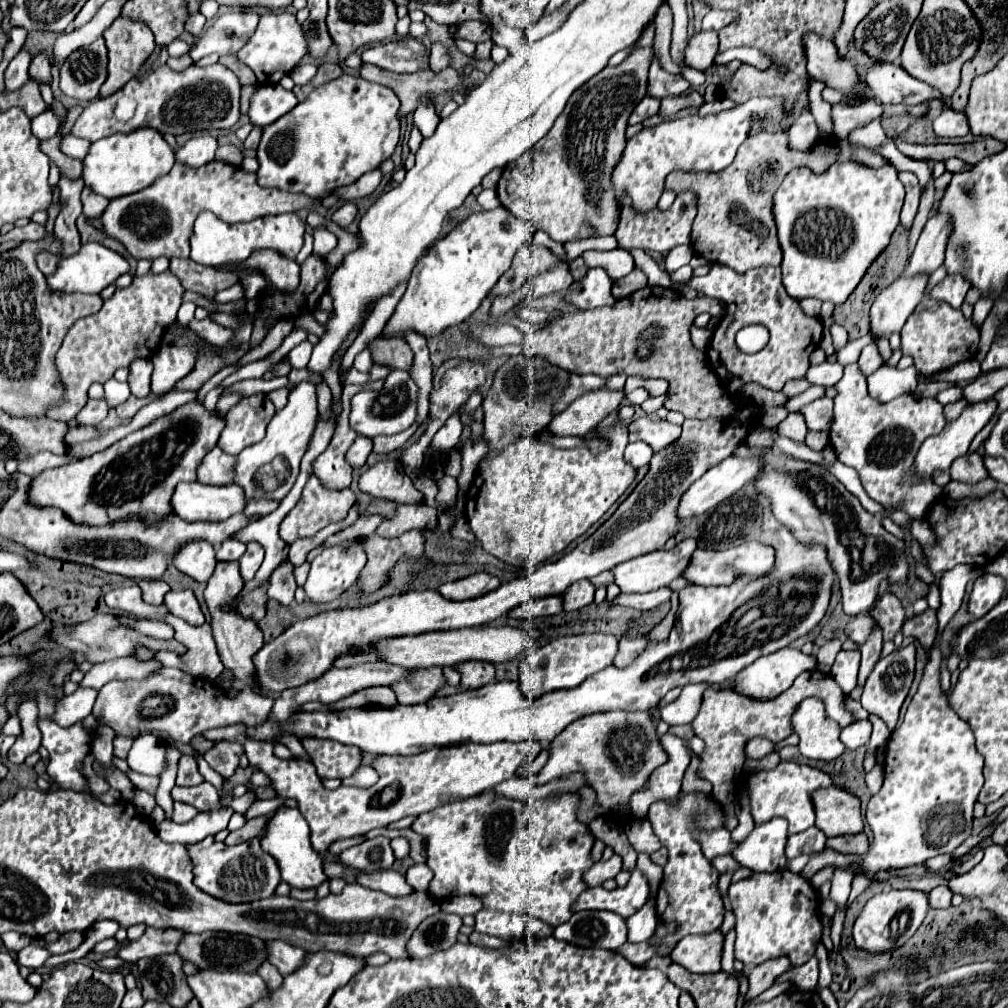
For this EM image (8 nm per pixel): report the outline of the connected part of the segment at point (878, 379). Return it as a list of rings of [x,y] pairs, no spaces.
[[[881,365],[871,377],[867,377],[867,385],[869,385],[869,395],[873,399],[877,399],[879,403],[887,403],[899,395],[913,393],[917,389],[919,369],[911,365],[901,371],[895,367]]]

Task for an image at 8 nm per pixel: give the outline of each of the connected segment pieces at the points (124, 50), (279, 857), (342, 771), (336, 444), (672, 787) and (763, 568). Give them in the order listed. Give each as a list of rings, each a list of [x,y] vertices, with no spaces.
[[[117,19],[113,21],[113,25],[109,29],[103,31],[103,37],[107,41],[107,49],[109,49],[109,75],[107,81],[101,85],[99,97],[107,97],[113,95],[115,91],[119,91],[129,79],[137,77],[139,69],[143,67],[143,63],[149,59],[149,55],[155,51],[155,41],[153,41],[153,33],[151,29],[147,29],[147,25],[131,21],[131,19]]]
[[[283,805],[275,811],[275,815],[269,819],[269,823],[265,827],[265,835],[261,837],[261,849],[275,857],[275,861],[281,869],[281,877],[293,887],[299,887],[299,889],[319,887],[327,879],[323,873],[323,865],[321,865],[323,857],[321,857],[321,853],[317,853],[311,847],[309,825],[297,807]]]
[[[303,737],[301,745],[309,753],[321,779],[351,777],[363,761],[363,751],[353,745],[343,745],[337,741],[317,737]]]
[[[375,381],[371,385],[345,385],[343,387],[343,413],[339,419],[339,425],[335,429],[335,435],[329,447],[313,463],[313,473],[323,481],[323,485],[331,489],[343,489],[351,483],[353,467],[345,457],[349,447],[357,439],[357,433],[349,427],[351,397],[359,391],[379,391],[381,387],[383,387],[383,381]]]
[[[665,733],[659,741],[661,741],[663,751],[669,757],[667,763],[663,763],[663,767],[655,769],[649,775],[645,787],[631,795],[631,809],[633,809],[635,817],[641,817],[641,819],[647,817],[649,805],[653,801],[673,799],[679,795],[683,773],[691,761],[687,747],[675,735]]]
[[[747,541],[737,547],[729,547],[725,551],[697,549],[695,557],[691,559],[691,565],[687,567],[687,573],[683,573],[683,577],[695,585],[731,585],[741,575],[761,577],[761,575],[767,575],[773,567],[775,567],[775,549],[761,541]]]

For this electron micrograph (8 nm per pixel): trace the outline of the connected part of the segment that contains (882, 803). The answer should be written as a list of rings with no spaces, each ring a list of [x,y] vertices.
[[[933,647],[905,719],[885,745],[885,781],[865,813],[875,839],[865,855],[863,873],[853,879],[851,899],[861,895],[879,871],[923,865],[935,855],[955,851],[971,835],[973,805],[981,787],[983,757],[975,749],[967,721],[953,711],[941,689],[941,653]]]

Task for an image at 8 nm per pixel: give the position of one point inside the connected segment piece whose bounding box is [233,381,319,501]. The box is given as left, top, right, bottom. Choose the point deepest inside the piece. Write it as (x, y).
(289, 433)

